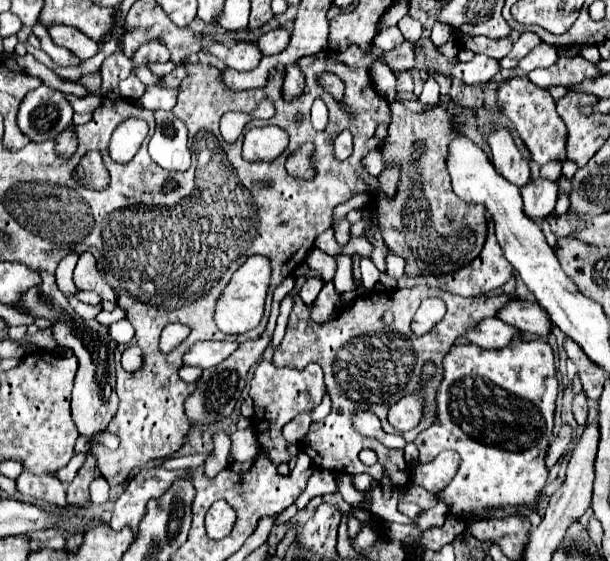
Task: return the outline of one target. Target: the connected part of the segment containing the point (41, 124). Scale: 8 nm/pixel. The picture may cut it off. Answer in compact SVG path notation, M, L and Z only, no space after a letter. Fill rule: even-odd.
M48 86L28 92L20 104L18 126L32 142L54 140L72 122L72 106L66 96Z

